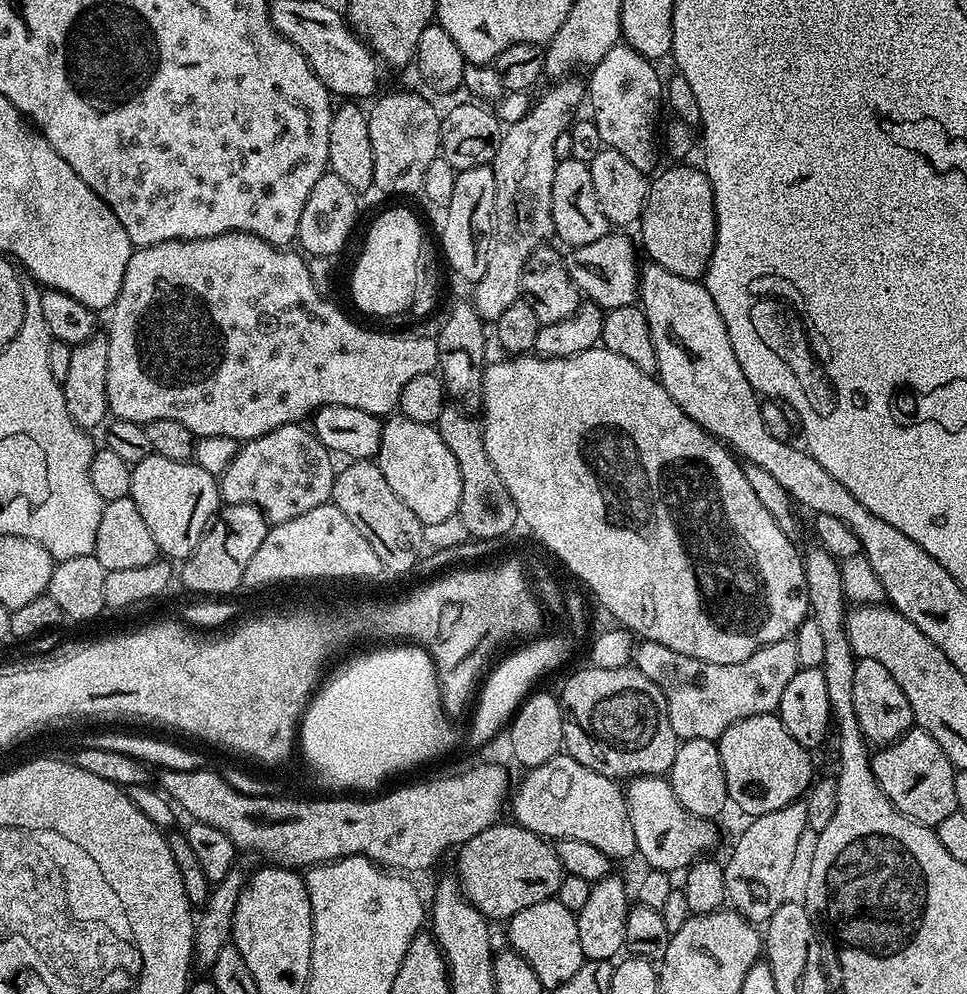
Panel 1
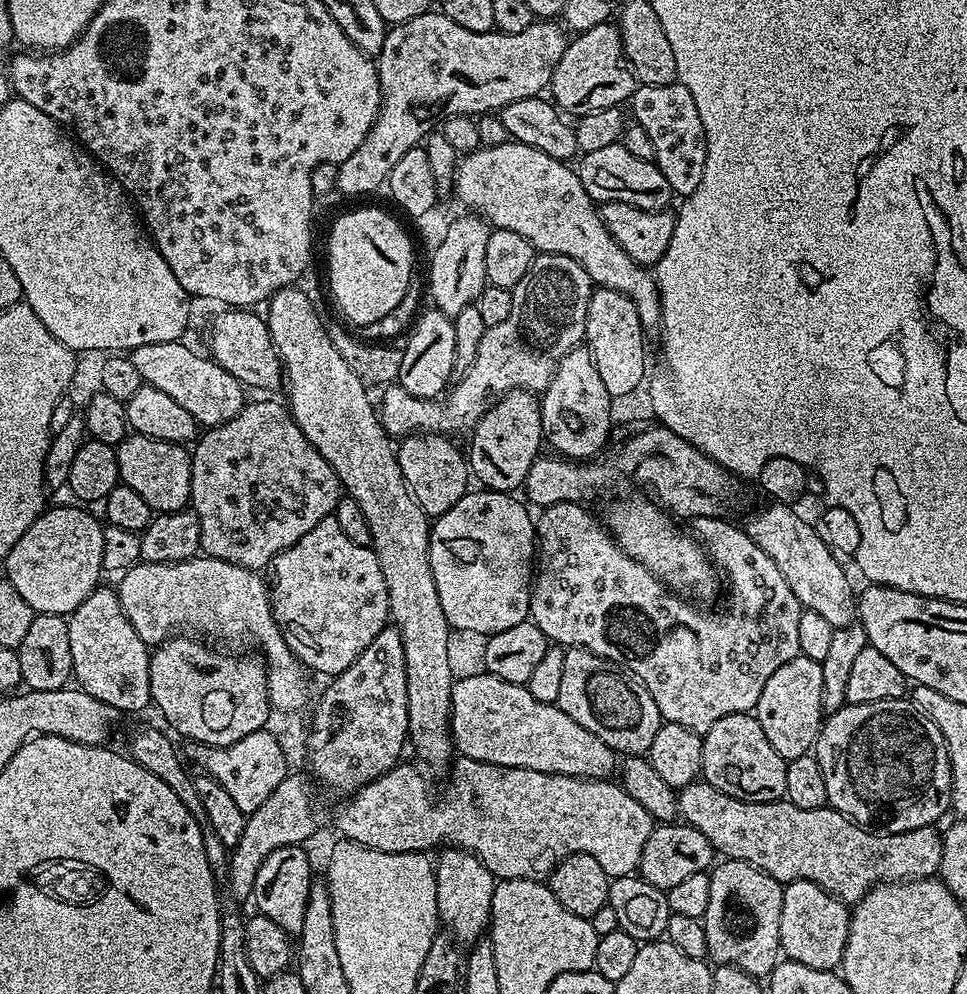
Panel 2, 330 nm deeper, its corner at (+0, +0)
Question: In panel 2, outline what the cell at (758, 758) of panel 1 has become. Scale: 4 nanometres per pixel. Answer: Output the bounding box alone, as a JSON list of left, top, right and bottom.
[702,712,786,802]

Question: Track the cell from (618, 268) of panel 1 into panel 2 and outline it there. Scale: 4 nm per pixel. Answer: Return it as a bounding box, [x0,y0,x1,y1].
[378,252,594,438]

